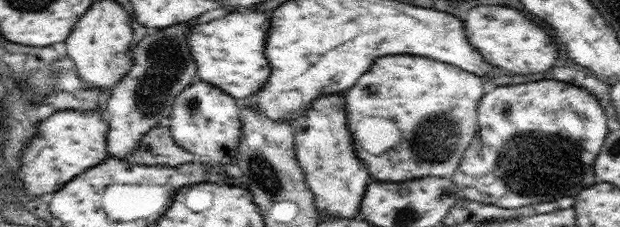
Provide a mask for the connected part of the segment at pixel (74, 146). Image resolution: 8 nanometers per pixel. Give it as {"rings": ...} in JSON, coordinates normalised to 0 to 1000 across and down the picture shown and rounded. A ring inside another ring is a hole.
{"rings":[[[89,489],[63,537],[56,608],[47,617],[32,687],[27,789],[48,868],[92,846],[102,811],[118,793],[139,744],[156,731],[176,678],[173,661],[174,546],[161,489]]]}

